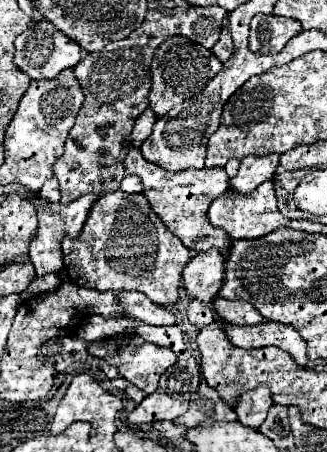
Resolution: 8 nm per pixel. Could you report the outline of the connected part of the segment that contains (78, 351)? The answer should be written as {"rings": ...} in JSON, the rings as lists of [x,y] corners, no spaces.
{"rings":[[[78,336],[62,338],[58,342],[46,342],[42,346],[40,358],[52,358],[54,368],[58,372],[66,372],[68,368],[74,368],[76,364],[88,364],[88,366],[102,370],[110,380],[118,376],[118,370],[114,366],[110,366],[106,360],[90,356],[84,346],[84,340],[80,340]]]}

